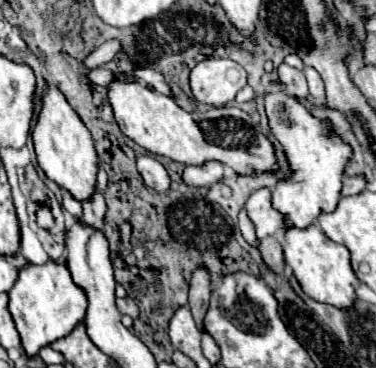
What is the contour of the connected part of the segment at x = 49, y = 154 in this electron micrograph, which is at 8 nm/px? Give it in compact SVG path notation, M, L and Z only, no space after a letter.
M48 87L42 95L42 107L38 121L32 129L32 139L36 147L38 165L60 187L68 189L76 199L88 199L96 185L96 151L94 141L86 125L80 121L76 111L68 105L66 97L56 87Z

